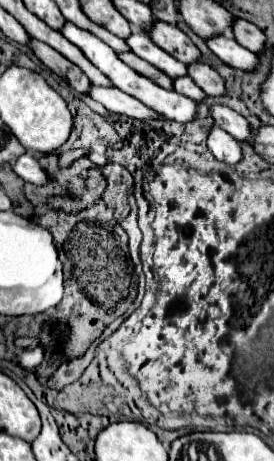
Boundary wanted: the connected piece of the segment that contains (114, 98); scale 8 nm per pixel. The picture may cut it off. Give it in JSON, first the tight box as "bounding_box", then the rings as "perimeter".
{"bounding_box":[90,87,166,121],"perimeter":[[[92,87],[90,89],[90,97],[100,101],[110,113],[116,115],[126,115],[138,121],[156,121],[156,119],[166,119],[162,113],[156,113],[154,109],[148,109],[146,105],[142,105],[138,99],[130,97],[128,93],[116,89],[116,87]]]}

